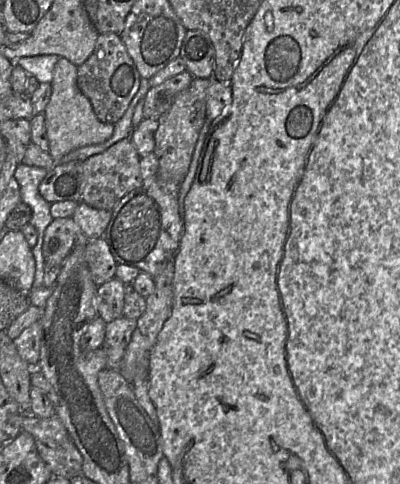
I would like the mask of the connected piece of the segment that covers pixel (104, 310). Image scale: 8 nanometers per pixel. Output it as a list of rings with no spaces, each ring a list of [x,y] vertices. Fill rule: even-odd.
[[[115,276],[96,289],[98,315],[109,323],[123,316],[125,284]]]

